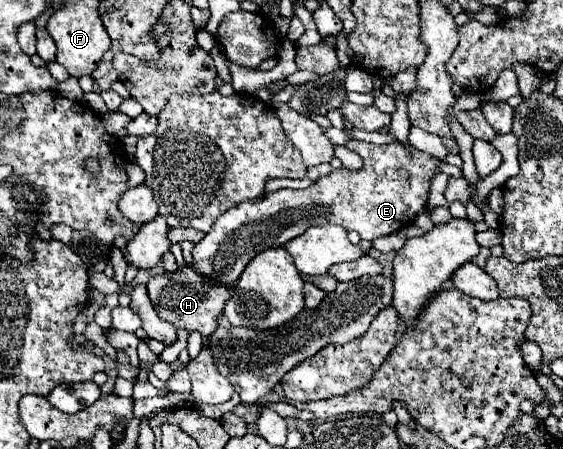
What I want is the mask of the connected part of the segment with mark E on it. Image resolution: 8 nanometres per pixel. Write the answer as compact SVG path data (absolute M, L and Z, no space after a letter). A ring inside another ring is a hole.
M349 141L347 149L355 151L357 155L363 157L363 169L361 171L349 171L349 169L339 169L333 171L321 179L315 181L315 185L307 189L279 189L275 193L265 193L257 201L245 201L227 213L223 213L215 223L213 229L193 245L191 257L193 261L189 263L201 277L211 279L215 283L221 283L225 287L233 287L239 275L243 273L245 265L261 251L285 245L287 241L295 239L297 235L305 233L313 225L321 223L337 223L345 227L347 231L357 231L361 239L377 239L385 237L391 233L397 233L399 229L411 225L415 215L425 207L427 197L429 197L429 187L431 187L431 177L435 175L435 169L439 161L431 157L429 153L419 153L415 147L407 145L403 147L401 143L391 143L391 145L373 145L365 141Z

